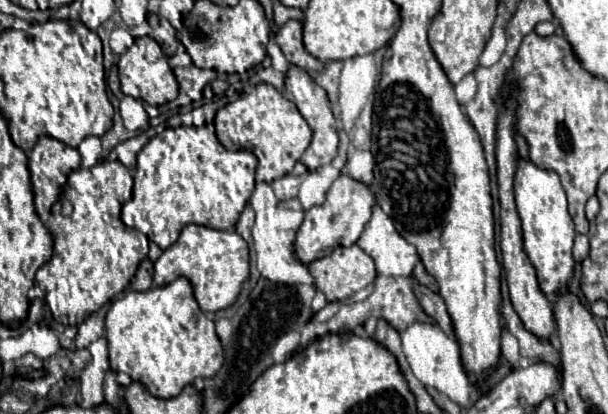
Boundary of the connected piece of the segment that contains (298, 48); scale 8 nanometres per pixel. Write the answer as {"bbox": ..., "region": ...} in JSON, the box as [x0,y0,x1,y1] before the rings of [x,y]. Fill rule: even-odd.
{"bbox":[274,21,322,71],"region":[[[300,21],[284,23],[278,29],[278,33],[274,35],[274,41],[278,43],[278,47],[282,49],[282,53],[286,55],[286,59],[292,65],[302,67],[306,71],[322,71],[322,63],[304,49],[304,43],[302,43],[302,23]]]}

